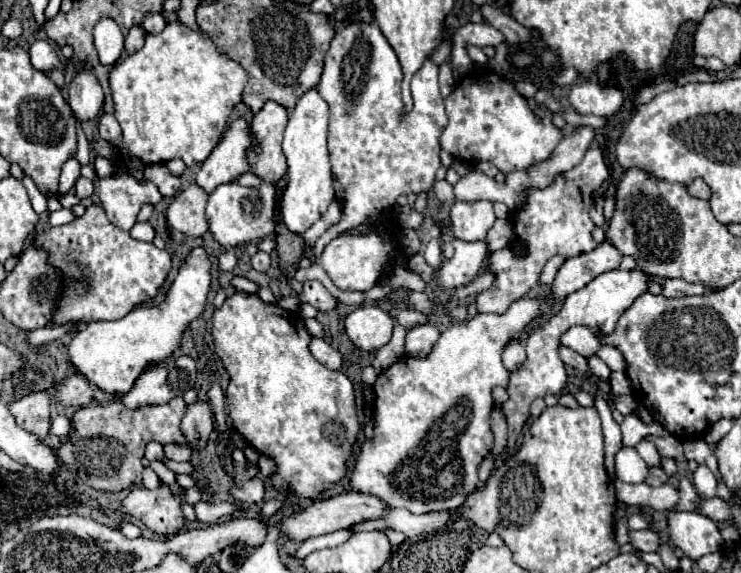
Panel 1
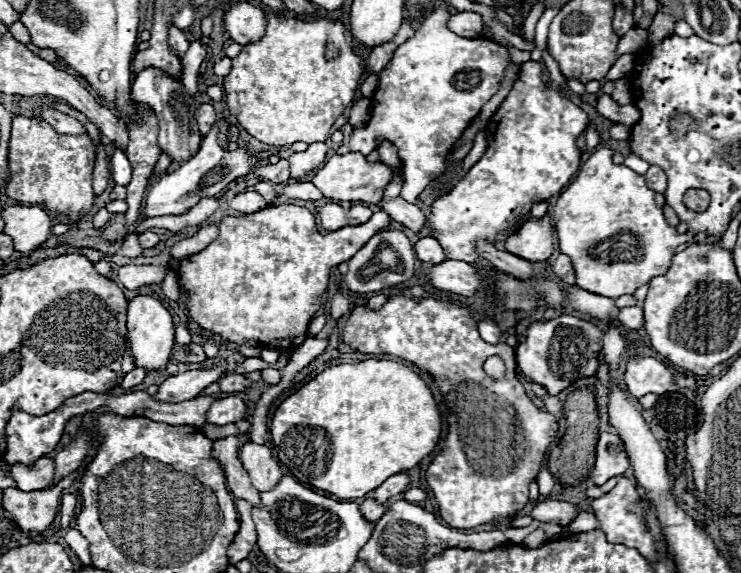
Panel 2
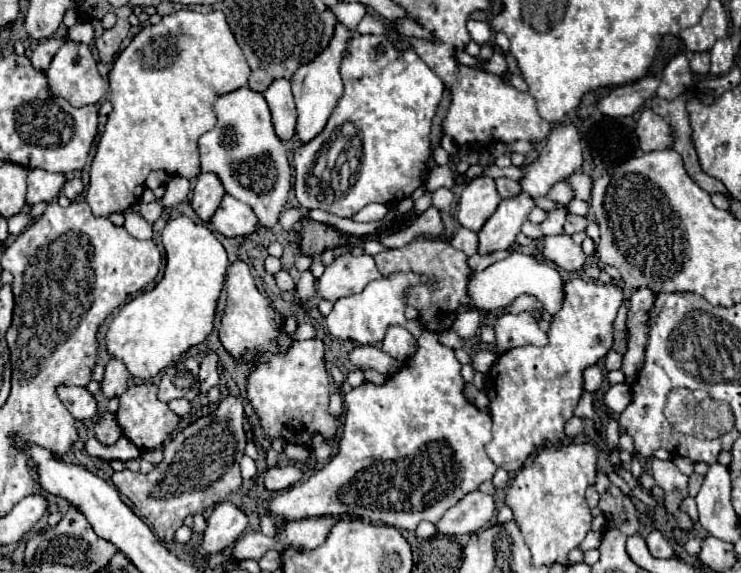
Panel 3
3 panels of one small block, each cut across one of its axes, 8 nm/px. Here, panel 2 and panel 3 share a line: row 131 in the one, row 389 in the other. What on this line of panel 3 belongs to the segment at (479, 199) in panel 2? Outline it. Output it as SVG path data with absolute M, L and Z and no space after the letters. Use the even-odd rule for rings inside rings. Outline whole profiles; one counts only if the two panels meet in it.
M588 278L568 280L564 286L564 304L550 322L548 344L512 348L490 368L486 374L486 394L490 398L494 438L486 446L486 452L498 468L516 472L530 454L564 438L564 422L572 416L584 392L584 368L596 364L614 346L612 324L622 300L622 288L614 284L600 284Z

